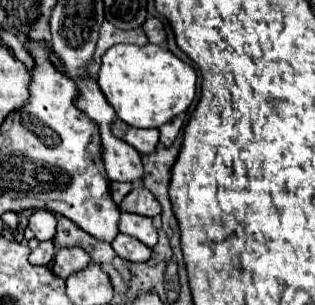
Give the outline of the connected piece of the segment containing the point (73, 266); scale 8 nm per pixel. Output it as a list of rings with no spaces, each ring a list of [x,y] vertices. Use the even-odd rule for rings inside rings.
[[[63,247],[55,255],[53,273],[67,279],[71,273],[81,271],[89,263],[91,263],[91,257],[87,255],[85,249],[81,249],[81,247]]]

